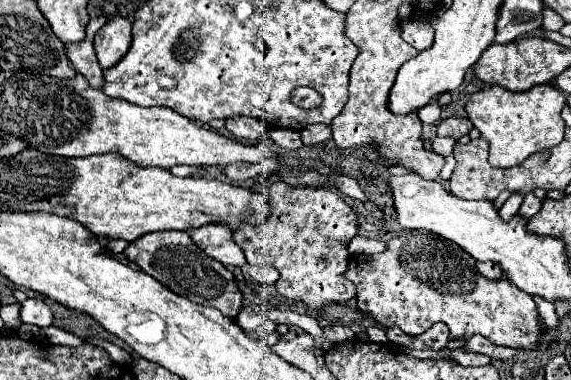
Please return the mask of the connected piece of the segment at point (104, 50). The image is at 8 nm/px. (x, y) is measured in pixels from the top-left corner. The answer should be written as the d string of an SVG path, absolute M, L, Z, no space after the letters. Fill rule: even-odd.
M122 16L110 18L94 36L96 56L102 68L110 68L122 60L132 44L132 22Z

